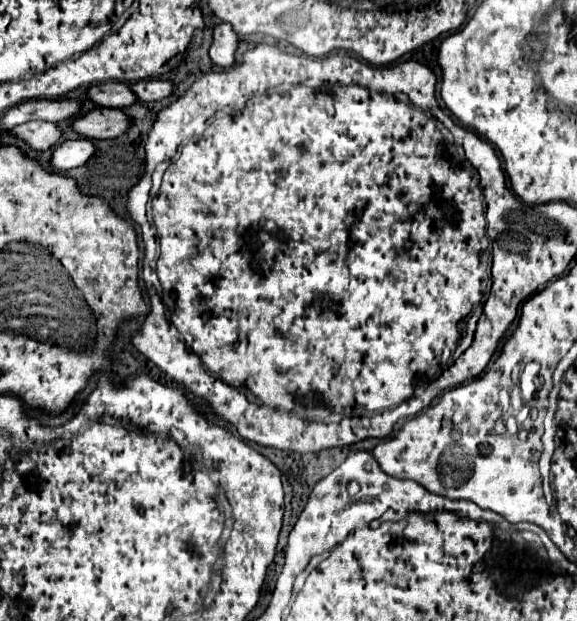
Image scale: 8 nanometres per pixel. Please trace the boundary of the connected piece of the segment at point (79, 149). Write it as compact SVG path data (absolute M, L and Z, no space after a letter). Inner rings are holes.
M75 139L75 141L63 141L55 147L53 153L53 169L55 171L69 171L73 167L83 165L91 155L97 153L97 143L89 139Z

